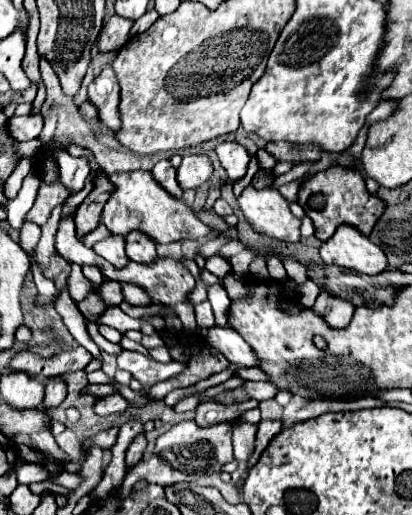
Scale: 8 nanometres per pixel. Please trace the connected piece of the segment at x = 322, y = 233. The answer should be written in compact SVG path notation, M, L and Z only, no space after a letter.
M341 165L309 175L299 189L297 203L305 209L305 215L311 217L315 225L315 237L319 241L327 241L335 233L335 229L343 223L349 223L357 227L361 233L369 235L375 221L381 217L385 209L385 203L367 191L363 177L355 169L341 167Z

